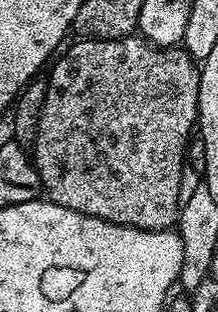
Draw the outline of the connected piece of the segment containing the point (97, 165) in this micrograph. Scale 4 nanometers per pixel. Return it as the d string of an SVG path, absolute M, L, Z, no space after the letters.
M132 34L126 36L124 40L76 39L70 45L68 52L60 55L50 68L51 76L46 77L45 106L41 110L41 122L37 126L37 138L33 145L35 169L46 199L52 200L54 204L65 206L69 210L77 210L77 214L89 214L93 218L101 218L105 222L113 222L121 226L133 226L146 232L170 229L179 218L181 193L184 191L183 164L185 168L187 146L199 119L200 65L182 46L156 48L138 35Z

